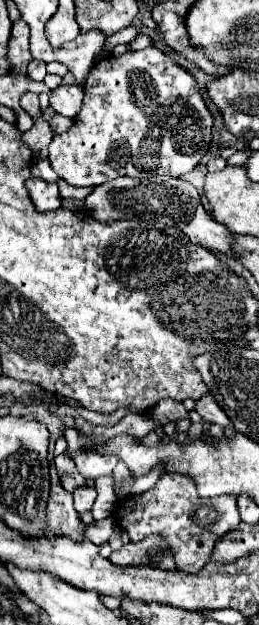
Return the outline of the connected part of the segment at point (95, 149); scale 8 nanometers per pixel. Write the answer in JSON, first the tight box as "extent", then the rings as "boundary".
{"extent":[48,45,214,187],"boundary":[[[154,45],[116,57],[110,55],[96,63],[84,81],[84,93],[82,111],[76,115],[74,125],[66,133],[52,139],[48,157],[58,177],[72,187],[96,187],[120,175],[182,177],[200,163],[210,147],[214,115],[208,109],[194,75]]]}

